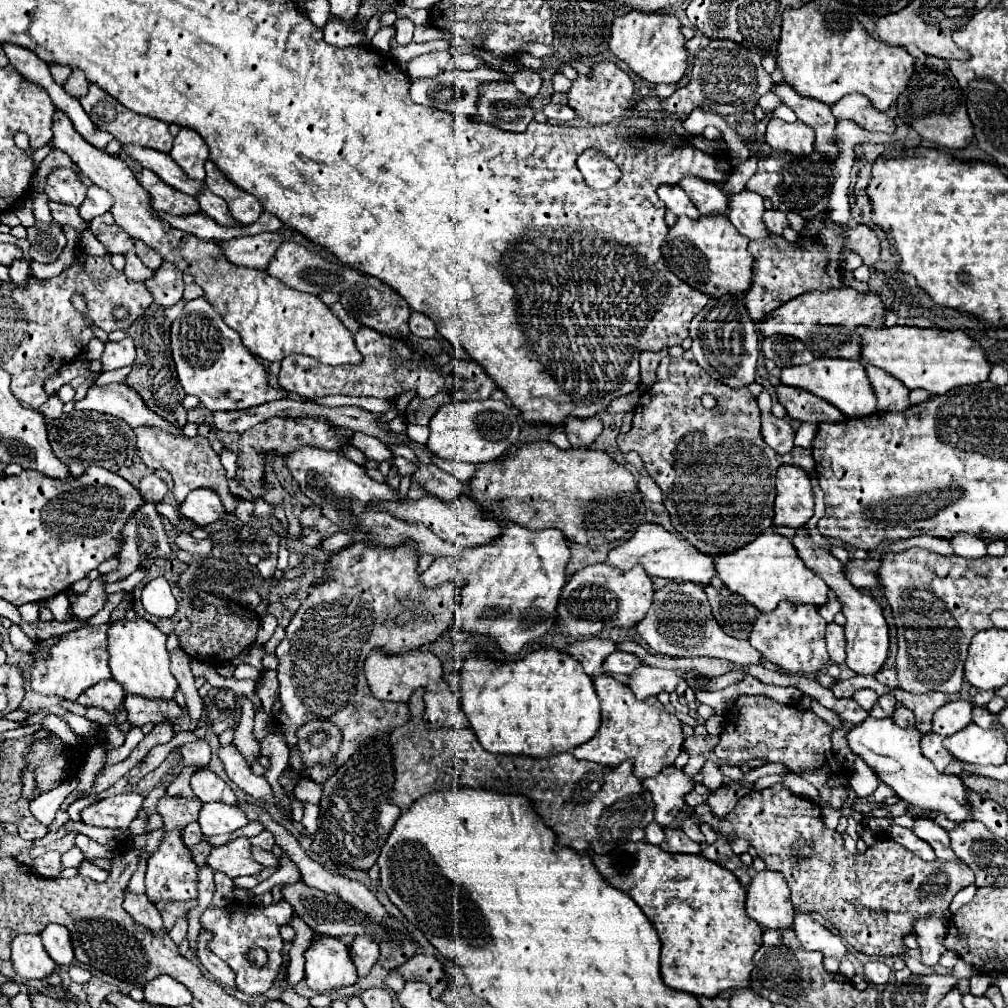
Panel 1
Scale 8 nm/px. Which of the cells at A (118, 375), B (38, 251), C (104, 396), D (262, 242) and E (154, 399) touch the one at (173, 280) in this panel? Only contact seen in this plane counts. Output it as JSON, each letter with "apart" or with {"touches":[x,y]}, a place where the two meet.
{"A":"apart","B":"apart","C":"apart","D":"apart","E":{"touches":[165,306]}}

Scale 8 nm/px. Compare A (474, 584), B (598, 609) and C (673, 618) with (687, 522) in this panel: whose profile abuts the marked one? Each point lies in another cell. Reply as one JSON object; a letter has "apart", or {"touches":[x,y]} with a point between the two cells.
{"A":"apart","B":"apart","C":"apart"}

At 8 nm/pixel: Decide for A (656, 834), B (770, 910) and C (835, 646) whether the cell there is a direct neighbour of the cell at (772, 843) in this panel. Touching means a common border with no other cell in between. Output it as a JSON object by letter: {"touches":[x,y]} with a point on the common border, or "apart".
{"A":"apart","B":{"touches":[786,884]},"C":"apart"}

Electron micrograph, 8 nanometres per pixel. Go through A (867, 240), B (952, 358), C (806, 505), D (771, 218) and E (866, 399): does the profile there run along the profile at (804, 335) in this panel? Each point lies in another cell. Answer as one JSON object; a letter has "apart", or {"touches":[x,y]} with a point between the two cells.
{"A":{"touches":[793,298]},"B":{"touches":[858,337]},"C":"apart","D":"apart","E":{"touches":[837,357]}}

